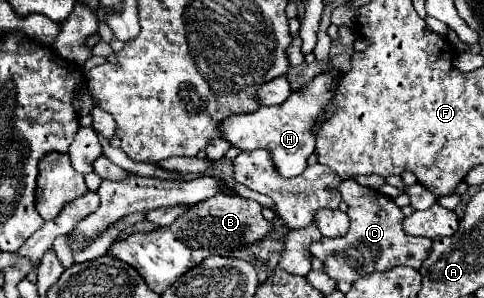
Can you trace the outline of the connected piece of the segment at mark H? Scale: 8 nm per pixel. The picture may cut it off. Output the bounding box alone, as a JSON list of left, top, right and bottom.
[221,71,337,179]

